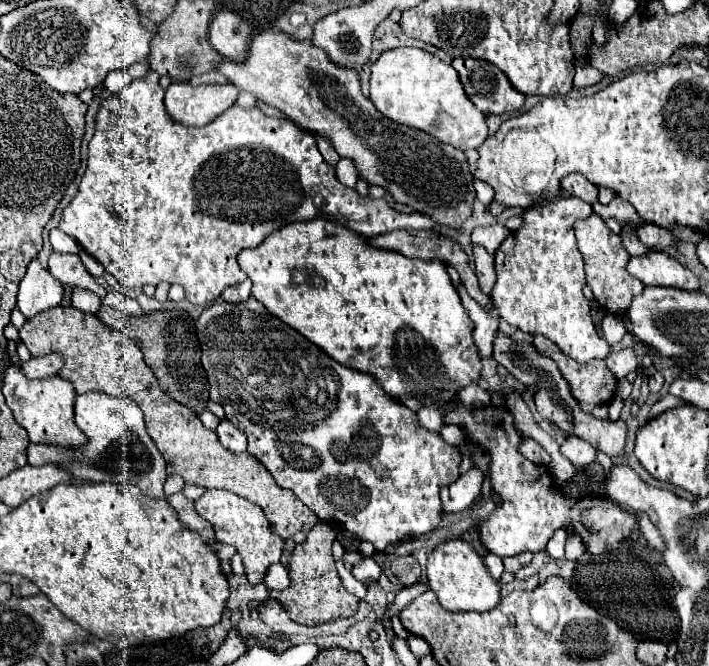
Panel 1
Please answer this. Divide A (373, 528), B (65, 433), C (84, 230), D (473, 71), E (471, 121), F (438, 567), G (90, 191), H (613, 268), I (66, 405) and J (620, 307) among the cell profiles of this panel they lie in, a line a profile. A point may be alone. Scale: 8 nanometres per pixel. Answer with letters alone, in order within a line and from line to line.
A
B I
C G
D
E
F
H J

